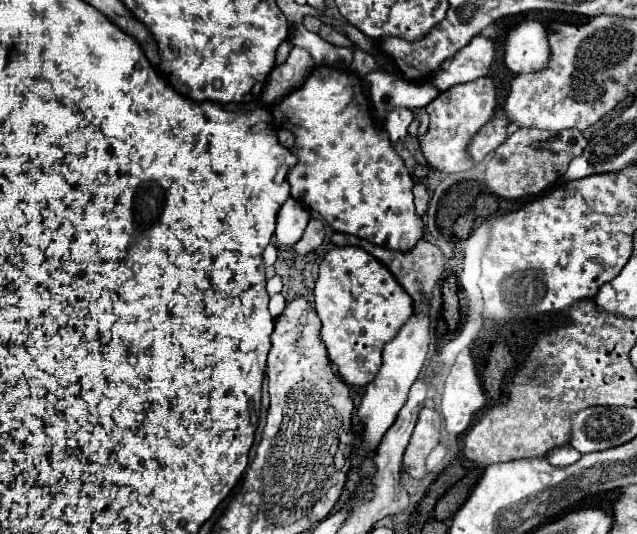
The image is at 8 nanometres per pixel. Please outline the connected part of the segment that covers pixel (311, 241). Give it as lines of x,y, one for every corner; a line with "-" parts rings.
312,218
312,220
308,222
308,228
306,228
304,236
302,236
302,238
298,240
298,244
294,246
294,250
296,250
300,256
304,256
304,254
316,250
323,242
324,224
322,224
320,220
314,220
314,218

